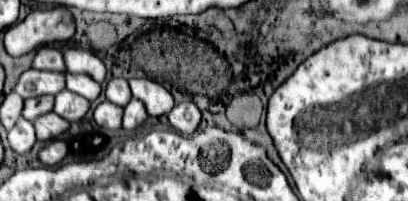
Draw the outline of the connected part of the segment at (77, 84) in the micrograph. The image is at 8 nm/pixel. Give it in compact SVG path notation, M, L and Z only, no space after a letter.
M67 73L65 77L67 77L67 89L69 91L73 91L73 93L77 93L77 95L89 99L89 101L99 97L101 85L97 81L93 81L91 77L87 77L87 75L73 75L73 73Z

